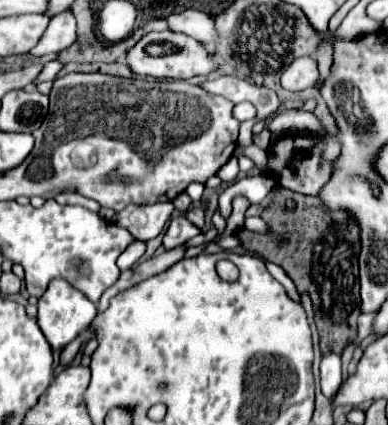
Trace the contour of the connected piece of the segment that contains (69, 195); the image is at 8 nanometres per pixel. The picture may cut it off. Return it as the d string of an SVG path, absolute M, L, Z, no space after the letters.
M62 191L62 193L58 193L58 195L56 195L56 201L58 201L60 205L82 205L82 207L94 211L94 213L100 211L100 203L98 203L98 201L88 199L88 197L84 197L84 195L80 195L80 193L74 193L74 191Z

